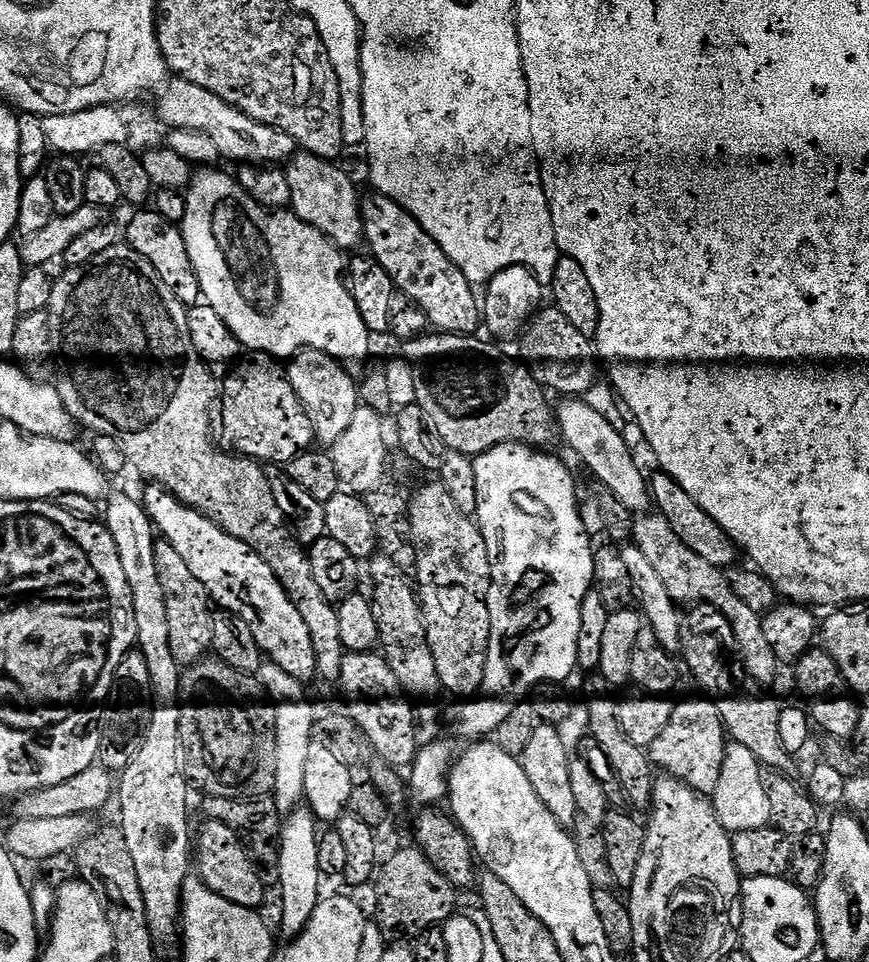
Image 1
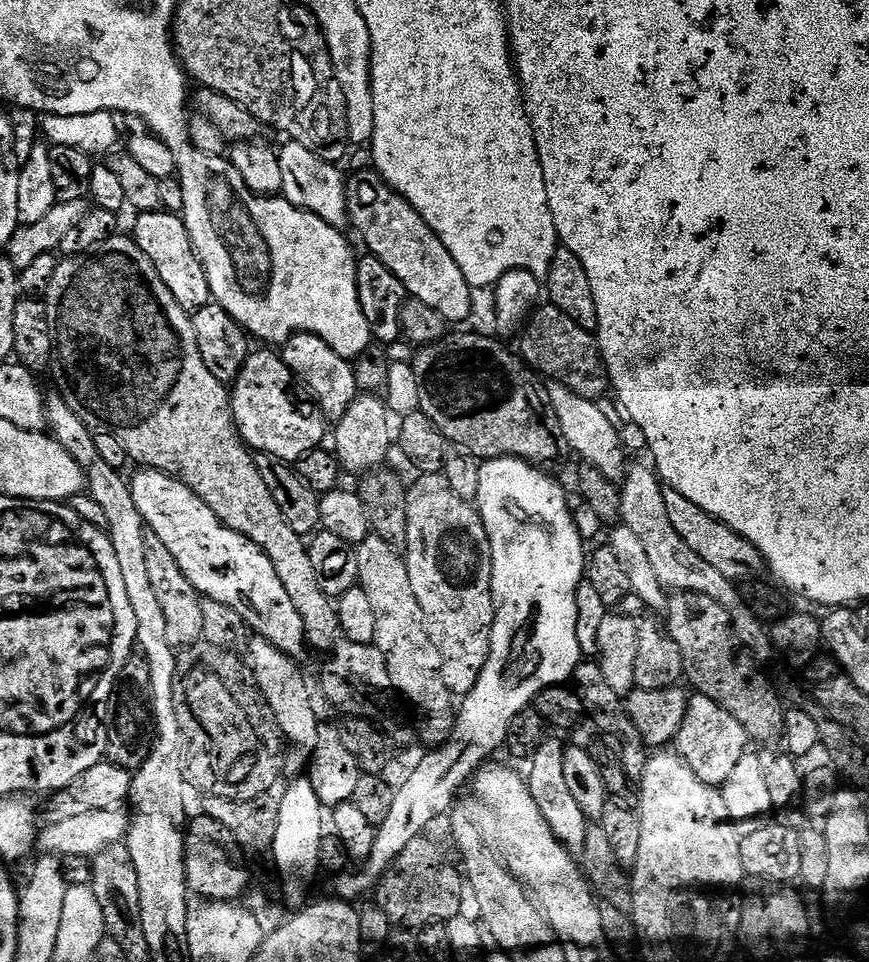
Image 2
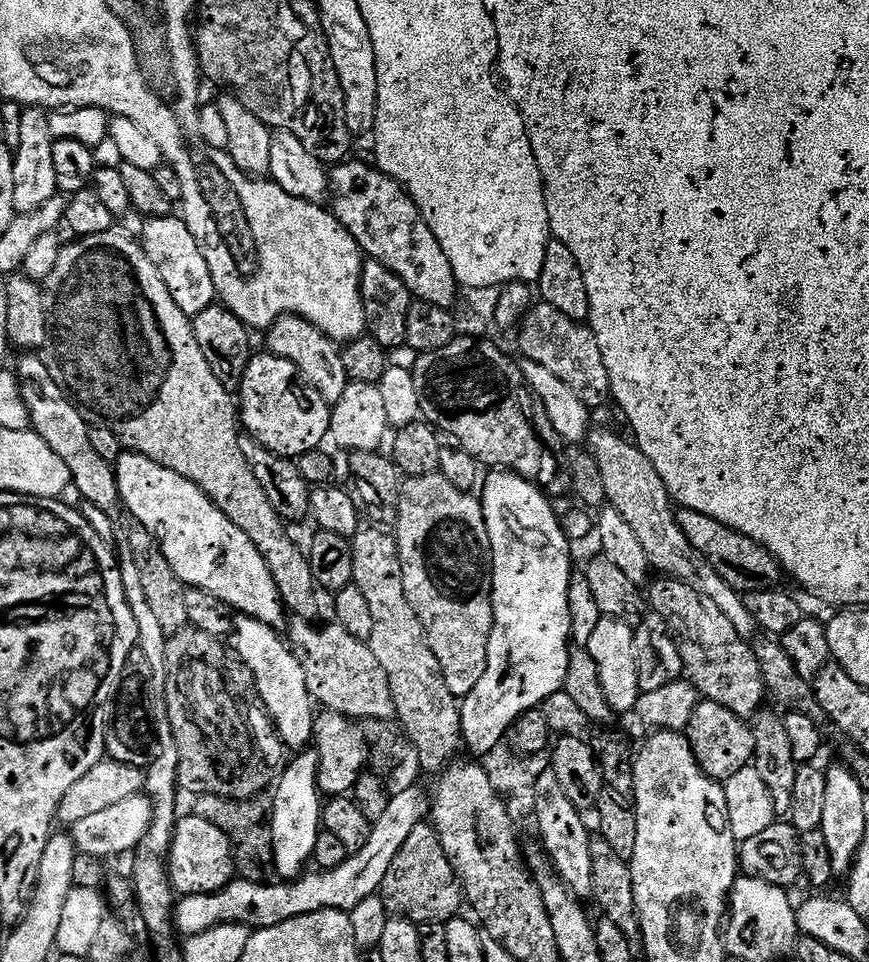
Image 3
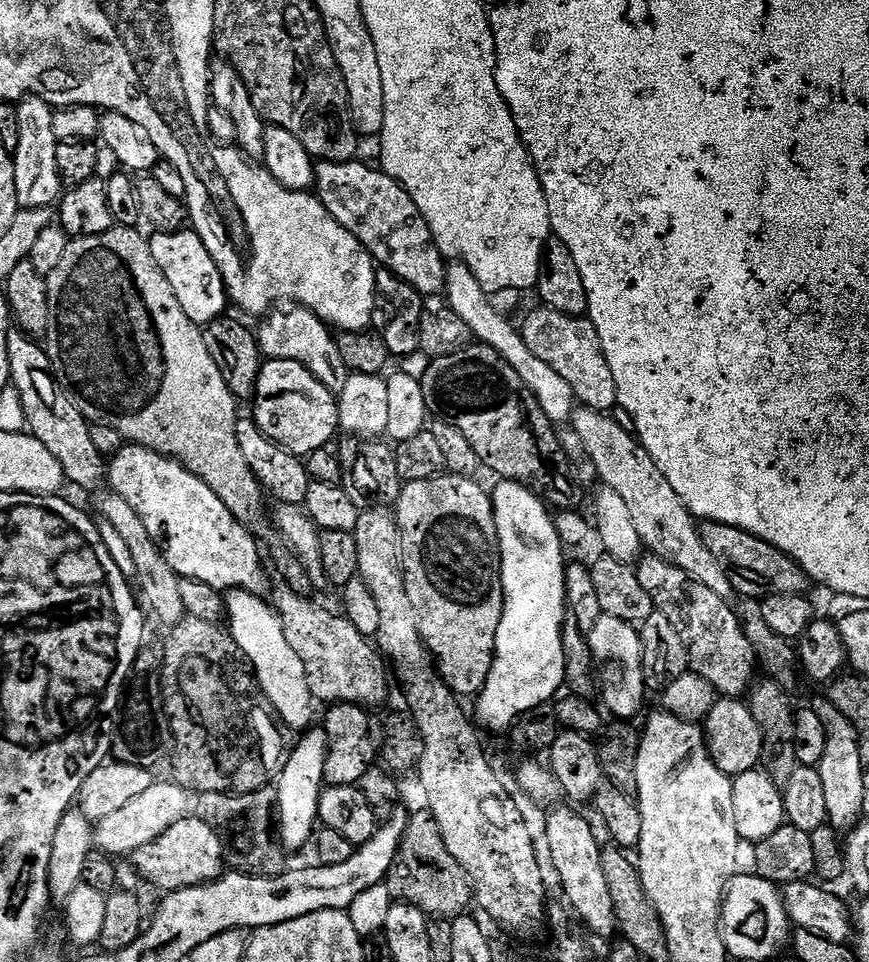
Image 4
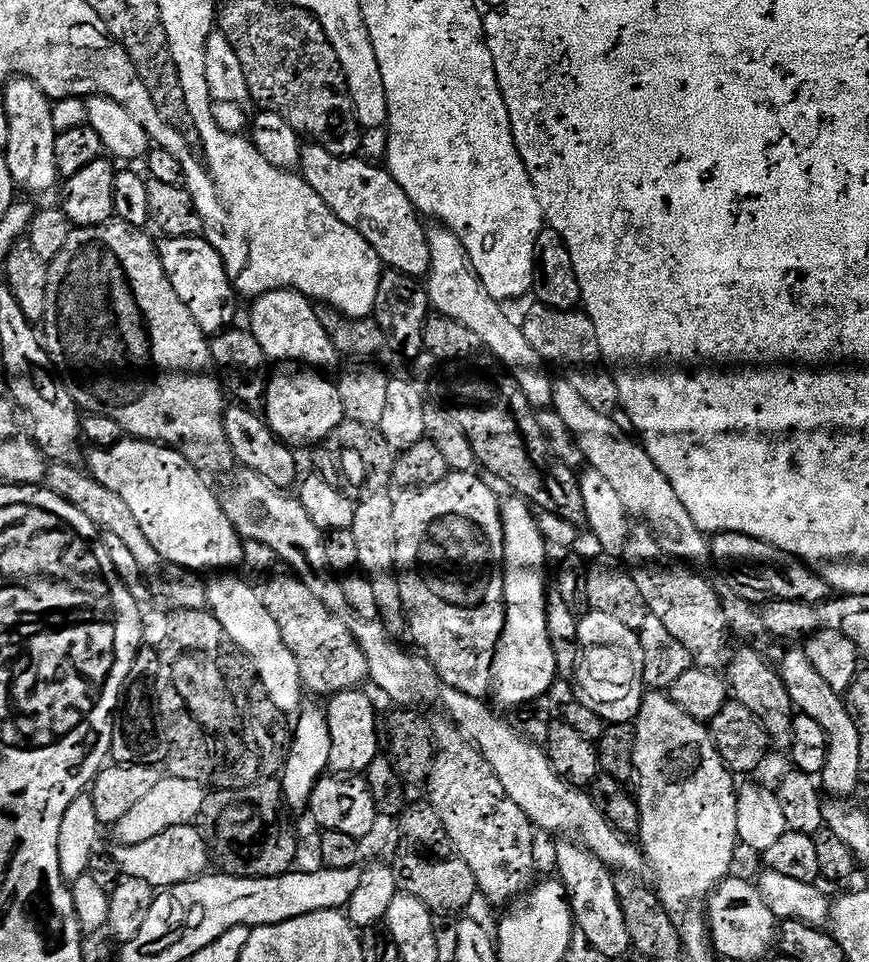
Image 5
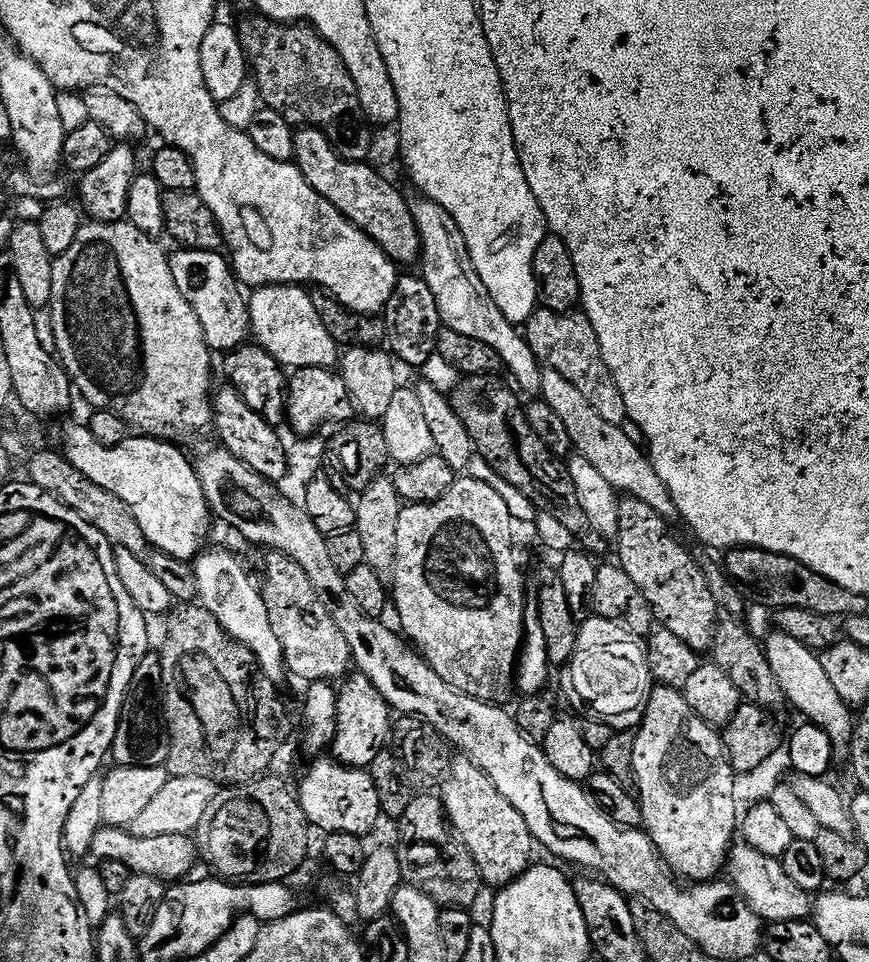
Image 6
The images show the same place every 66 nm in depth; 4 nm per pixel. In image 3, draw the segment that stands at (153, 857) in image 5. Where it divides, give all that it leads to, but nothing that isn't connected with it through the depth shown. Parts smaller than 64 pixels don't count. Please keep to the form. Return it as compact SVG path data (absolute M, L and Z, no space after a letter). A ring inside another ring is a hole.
M195 814L181 815L176 821L172 845L168 851L168 880L177 897L205 896L220 892L237 879L236 855L230 838L214 822Z

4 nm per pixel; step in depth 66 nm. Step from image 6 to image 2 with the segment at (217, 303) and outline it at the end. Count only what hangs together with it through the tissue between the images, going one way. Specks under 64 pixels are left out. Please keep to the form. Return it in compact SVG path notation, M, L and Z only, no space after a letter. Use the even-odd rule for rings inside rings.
M157 210L155 212L141 212L135 217L136 225L130 231L131 239L154 262L154 270L158 270L158 278L166 282L170 294L189 314L196 312L202 306L213 303L210 290L210 278L206 278L206 270L198 258L192 245L190 234L184 225L183 215L175 212Z

